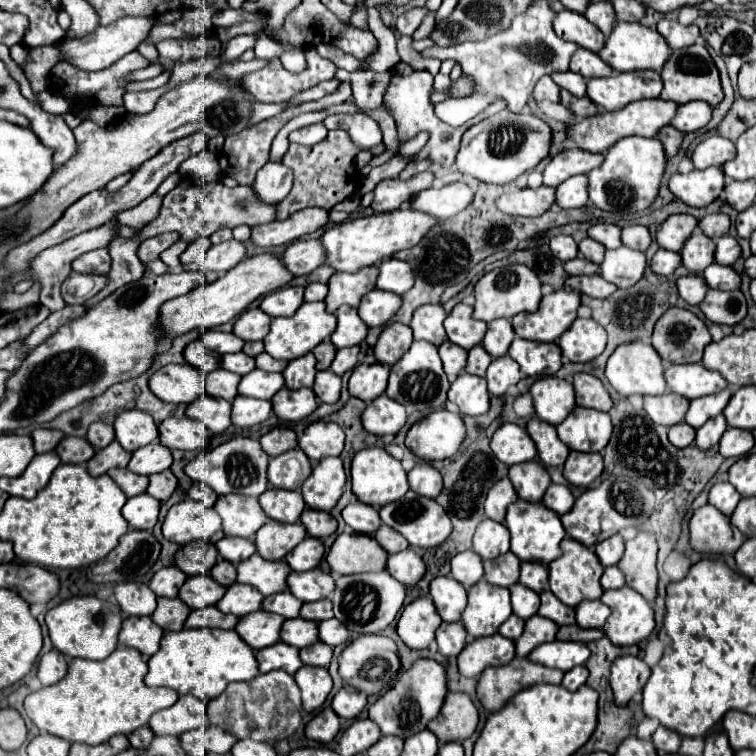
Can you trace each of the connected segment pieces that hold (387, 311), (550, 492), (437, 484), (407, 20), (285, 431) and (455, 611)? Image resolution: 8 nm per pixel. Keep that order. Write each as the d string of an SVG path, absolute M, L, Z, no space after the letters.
M371 290L367 296L363 296L357 312L361 320L373 328L373 326L383 326L391 320L391 316L401 308L401 298L395 296L393 292L383 292L383 290Z
M551 484L543 496L543 504L557 514L569 512L573 508L573 502L575 502L575 498L573 498L571 490L561 484Z
M419 462L409 472L409 486L413 492L419 492L421 496L435 498L443 488L443 478L429 462Z
M411 8L405 14L401 14L399 22L395 22L395 36L397 38L411 36L419 28L419 24L421 24L421 20L423 20L425 14L427 14L425 8Z
M273 428L265 436L261 436L259 442L267 456L279 456L281 452L297 448L297 436L291 428Z
M439 576L431 582L431 598L439 616L445 622L459 622L461 612L467 606L467 592L463 584L453 580L451 576Z

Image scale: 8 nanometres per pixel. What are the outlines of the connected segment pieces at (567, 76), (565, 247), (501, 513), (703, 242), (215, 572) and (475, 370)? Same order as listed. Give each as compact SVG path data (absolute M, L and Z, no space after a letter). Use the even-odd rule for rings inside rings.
M567 70L567 72L553 72L551 78L559 88L565 88L579 98L585 96L585 78L581 74L575 74L575 72Z
M565 234L553 236L553 238L549 240L549 248L551 248L553 256L555 256L555 258L559 258L559 260L563 260L563 262L567 262L567 260L575 258L575 256L577 256L577 252L579 252L579 250L577 250L575 240L573 240L571 236L565 236Z
M503 478L499 480L487 494L487 500L485 500L485 514L487 518L495 520L495 522L503 522L505 520L505 514L507 514L507 506L513 504L517 500L517 492L513 488L513 484Z
M699 228L685 240L683 248L681 248L681 258L683 258L683 266L697 274L699 270L705 270L711 262L713 262L713 252L715 252L715 242L707 236L703 236L703 232L699 232Z
M219 560L209 574L223 586L231 586L235 582L235 578L237 578L235 566L231 562L227 562L227 560Z
M479 344L479 346L475 346L475 348L469 350L469 360L467 360L465 372L475 374L475 376L485 376L485 370L487 370L489 364L491 364L491 356L489 356L487 350Z

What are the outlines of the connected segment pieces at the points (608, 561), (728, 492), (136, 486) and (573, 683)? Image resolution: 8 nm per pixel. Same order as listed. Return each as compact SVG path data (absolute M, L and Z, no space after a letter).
M615 534L615 536L599 542L595 546L595 554L599 556L603 566L617 564L621 560L621 556L623 556L623 538L619 534Z
M715 482L711 486L711 490L709 490L709 504L713 504L725 516L733 514L735 506L739 504L739 500L741 500L739 492L729 482Z
M115 468L111 472L107 472L115 484L125 492L125 496L135 496L135 494L143 494L149 486L149 478L147 476L139 476L139 474L131 474L127 468Z
M575 666L573 670L565 672L565 678L563 678L563 682L561 682L561 684L563 684L567 690L575 692L579 686L583 686L583 684L585 684L587 676L589 676L589 672L587 672L587 668L585 668L585 666Z

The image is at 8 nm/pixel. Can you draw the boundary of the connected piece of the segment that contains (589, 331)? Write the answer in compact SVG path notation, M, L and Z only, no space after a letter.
M577 318L559 338L559 348L571 362L589 362L605 350L607 334L593 318Z

